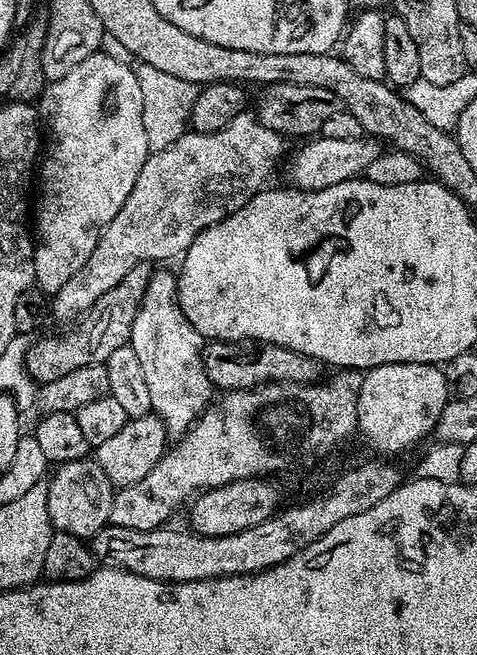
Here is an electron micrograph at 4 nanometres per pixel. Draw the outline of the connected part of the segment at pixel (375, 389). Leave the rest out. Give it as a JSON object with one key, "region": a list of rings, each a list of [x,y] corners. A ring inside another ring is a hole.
{"region":[[[435,364],[419,365],[420,376],[380,376],[384,374],[368,374],[358,394],[356,409],[358,422],[356,423],[359,435],[373,448],[373,453],[384,458],[396,458],[399,452],[408,452],[419,440],[431,437],[436,430],[436,423],[440,421],[442,410],[450,399],[450,380],[444,377],[445,369]]]}

